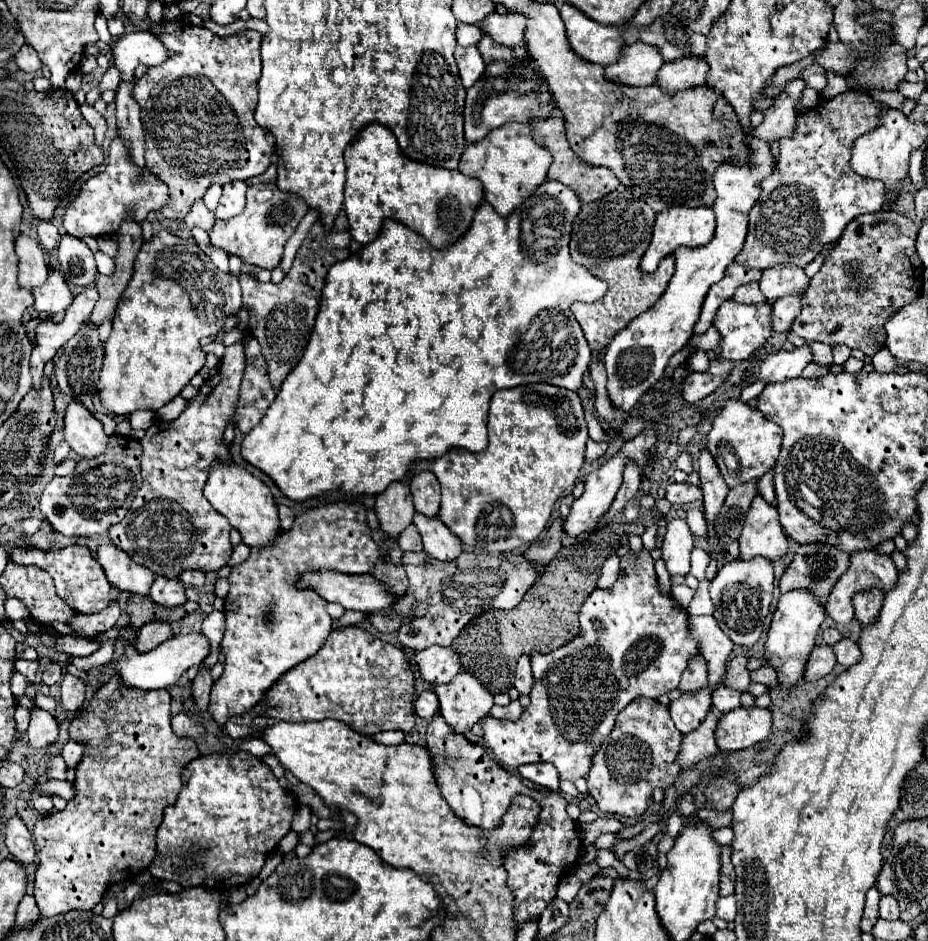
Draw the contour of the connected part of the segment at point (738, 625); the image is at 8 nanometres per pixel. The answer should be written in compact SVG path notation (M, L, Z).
M755 557L753 561L727 561L721 565L717 577L711 581L711 599L715 605L713 617L719 621L719 627L729 635L735 645L755 645L763 633L763 621L769 613L773 599L773 565L769 559Z

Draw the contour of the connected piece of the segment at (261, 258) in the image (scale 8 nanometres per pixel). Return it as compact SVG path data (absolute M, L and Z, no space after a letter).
M275 183L251 185L247 189L245 211L233 219L215 221L209 237L213 245L221 247L225 253L243 257L245 263L273 269L283 257L283 247L287 239L297 229L299 221L303 219L307 211L309 211L309 205L303 201L303 197L289 191L281 191Z

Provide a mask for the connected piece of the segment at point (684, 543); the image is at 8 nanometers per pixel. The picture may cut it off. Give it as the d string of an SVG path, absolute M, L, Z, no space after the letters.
M671 519L667 523L667 533L663 539L663 561L669 575L687 575L691 567L691 551L693 539L687 521Z

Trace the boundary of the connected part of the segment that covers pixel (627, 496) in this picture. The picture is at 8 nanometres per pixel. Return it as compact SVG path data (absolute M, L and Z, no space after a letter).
M627 465L627 469L624 469L623 483L610 507L608 512L602 517L601 527L610 523L613 517L622 512L626 507L628 501L633 499L639 494L640 484L642 481L643 473L640 469L637 469L635 465Z

